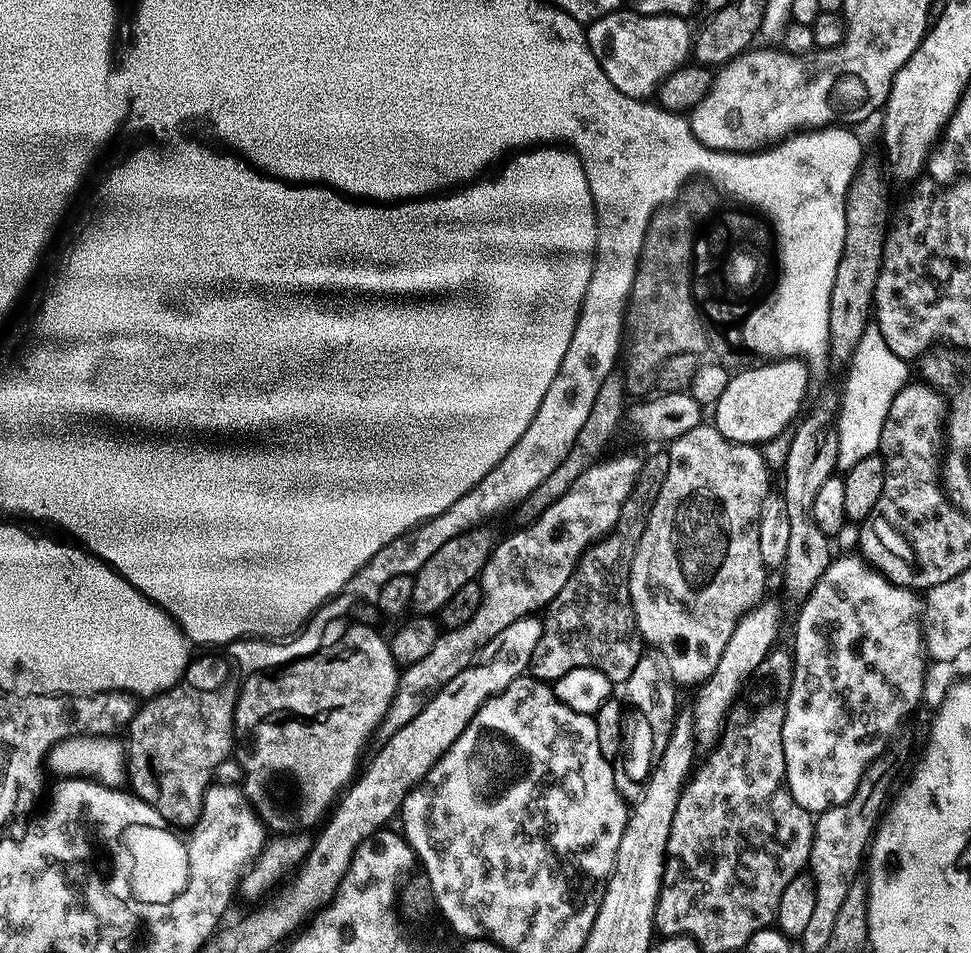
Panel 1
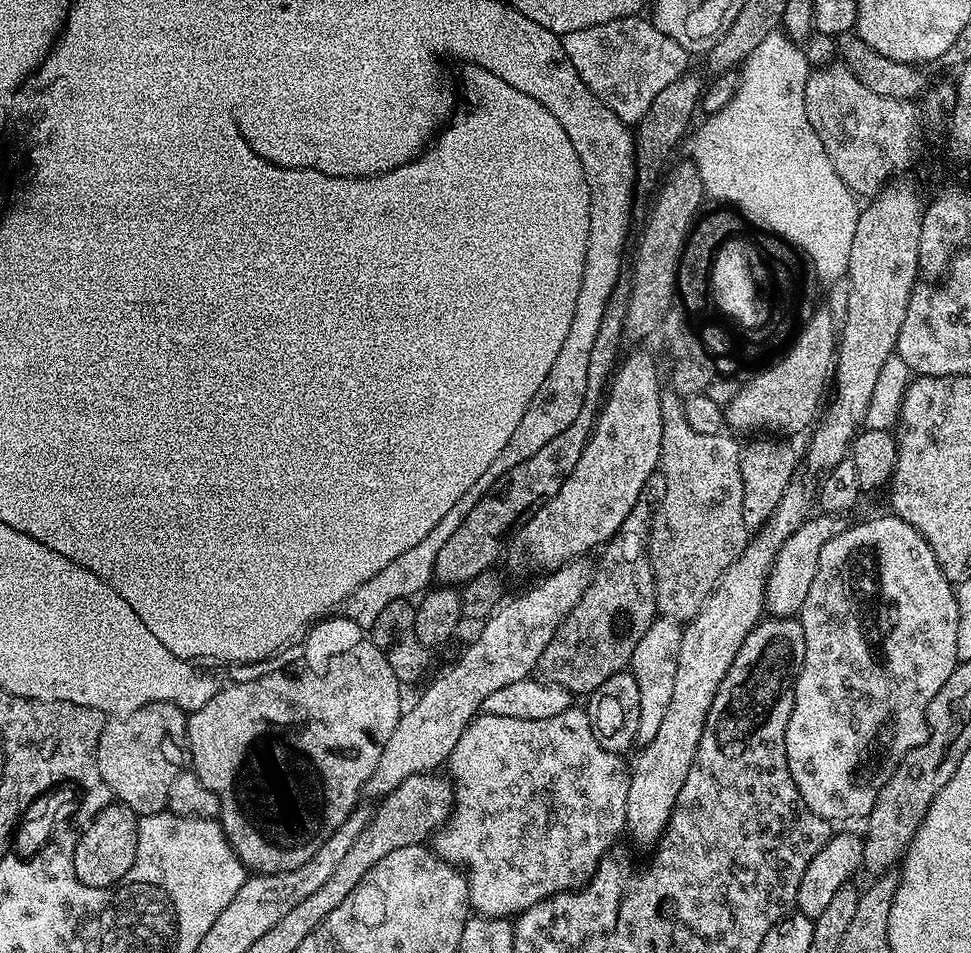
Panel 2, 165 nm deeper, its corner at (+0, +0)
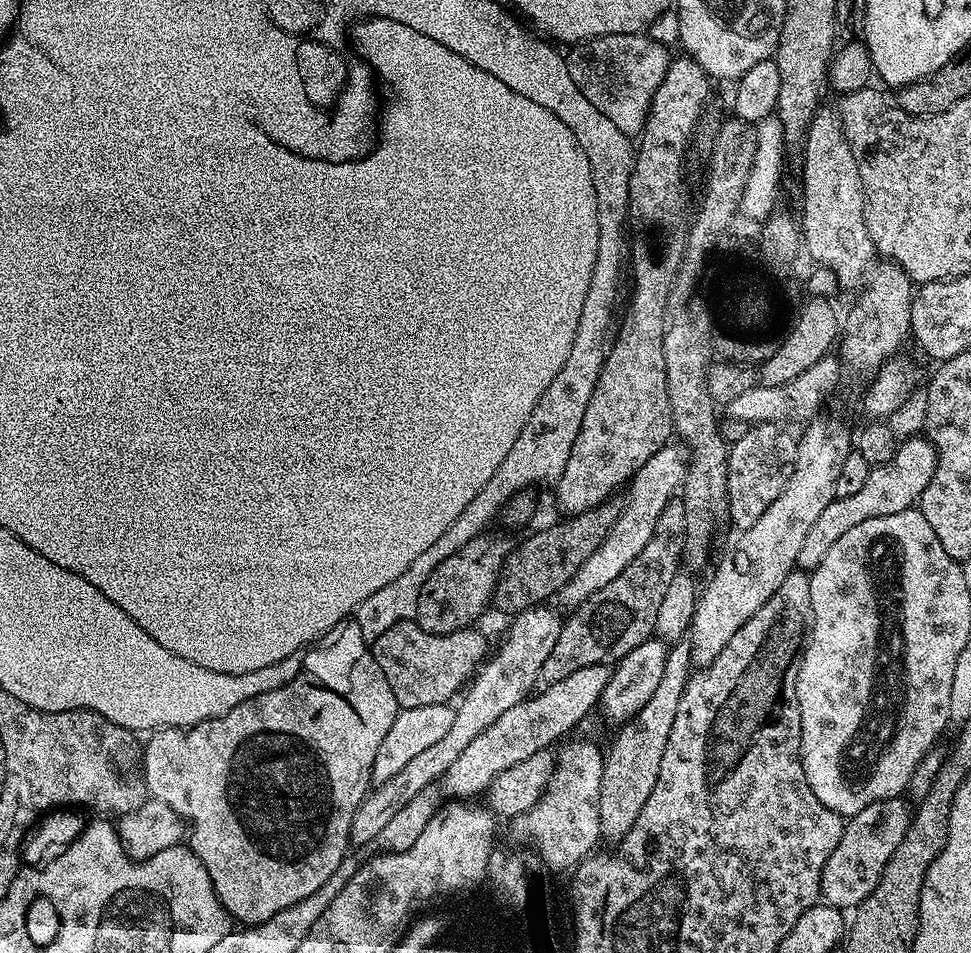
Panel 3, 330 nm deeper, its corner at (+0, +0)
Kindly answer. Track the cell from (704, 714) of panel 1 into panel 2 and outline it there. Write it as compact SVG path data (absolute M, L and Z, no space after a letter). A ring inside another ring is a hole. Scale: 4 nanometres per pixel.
M814 516L799 524L776 552L768 580L764 584L764 606L769 617L795 617L799 613L801 606L806 602L806 594L810 594L810 586L814 586L814 574L818 574L818 558L822 546L826 546L830 538L843 532L846 527L845 521L839 516Z

